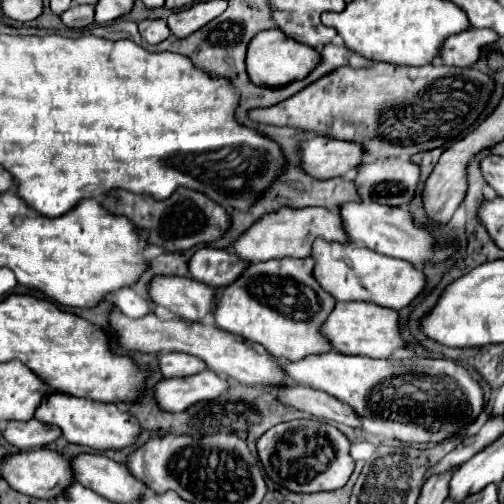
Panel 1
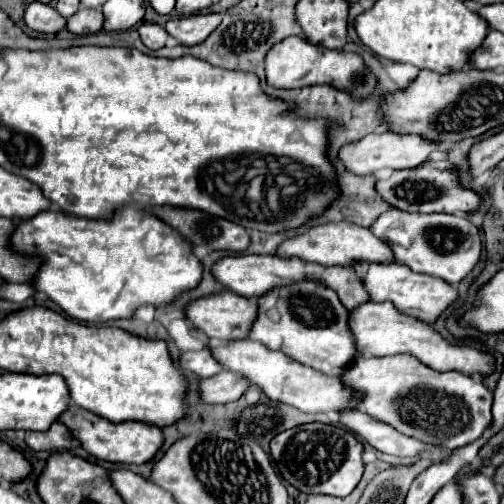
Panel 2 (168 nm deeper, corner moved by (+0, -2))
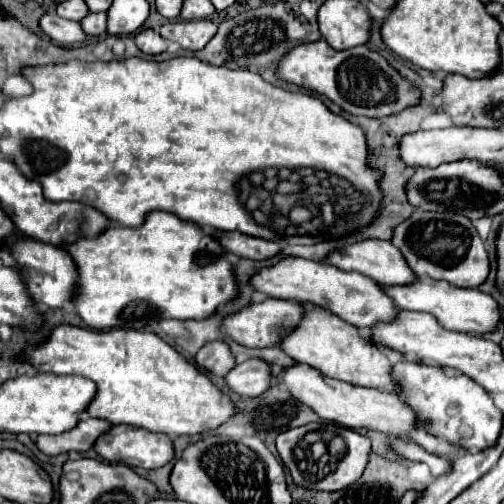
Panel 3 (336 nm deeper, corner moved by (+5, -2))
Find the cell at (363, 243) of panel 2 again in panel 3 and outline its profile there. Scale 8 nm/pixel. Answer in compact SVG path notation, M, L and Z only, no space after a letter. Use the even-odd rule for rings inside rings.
M363 240L333 252L327 260L345 272L361 272L381 286L407 286L415 282L405 256L397 246L383 240Z

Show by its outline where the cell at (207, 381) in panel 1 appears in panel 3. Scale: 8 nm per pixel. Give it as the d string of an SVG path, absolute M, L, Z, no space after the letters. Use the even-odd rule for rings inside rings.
M249 358L237 364L227 376L229 390L239 396L259 396L275 384L275 368L263 358Z

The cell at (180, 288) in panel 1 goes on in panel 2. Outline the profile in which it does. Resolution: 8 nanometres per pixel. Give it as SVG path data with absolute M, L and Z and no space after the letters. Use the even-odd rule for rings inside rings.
M220 290L216 294L208 294L190 302L190 306L186 306L186 318L210 340L230 342L234 338L248 338L248 324L252 324L252 318L256 318L256 302L230 290Z

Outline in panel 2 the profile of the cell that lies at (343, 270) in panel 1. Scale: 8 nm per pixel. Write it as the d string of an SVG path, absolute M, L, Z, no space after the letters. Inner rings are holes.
M398 262L368 264L362 276L362 284L372 302L392 302L400 312L414 316L418 320L424 320L426 324L434 322L458 296L456 290L442 278L412 272L408 266L398 264Z

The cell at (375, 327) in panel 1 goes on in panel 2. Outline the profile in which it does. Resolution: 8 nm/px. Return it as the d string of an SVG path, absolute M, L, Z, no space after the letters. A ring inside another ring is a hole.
M364 302L350 310L348 314L348 328L352 332L356 352L360 356L396 356L396 354L410 354L416 356L422 364L436 368L436 370L458 370L470 376L484 376L494 370L494 358L484 354L476 348L468 346L452 346L448 344L438 332L432 330L430 324L420 322L408 314L400 314L392 302Z

